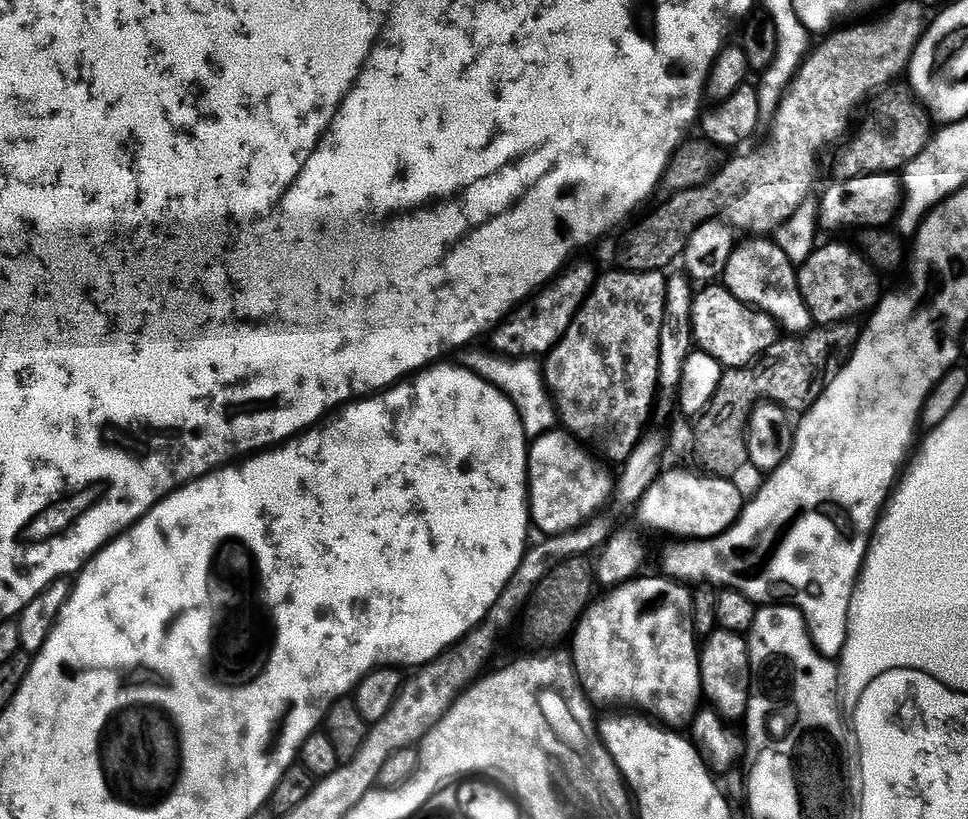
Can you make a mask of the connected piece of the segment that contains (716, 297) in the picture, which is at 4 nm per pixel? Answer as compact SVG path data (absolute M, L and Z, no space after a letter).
M704 286L692 300L692 332L696 335L695 347L710 354L710 344L720 340L720 348L712 348L710 358L714 358L721 369L744 368L760 352L760 336L756 333L756 324L752 321L753 313L734 298L723 286Z

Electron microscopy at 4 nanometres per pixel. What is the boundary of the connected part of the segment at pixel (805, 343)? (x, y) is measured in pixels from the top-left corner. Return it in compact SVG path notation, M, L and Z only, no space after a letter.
M845 322L827 327L816 326L803 338L784 338L788 340L769 350L768 356L772 360L766 361L764 369L756 376L757 392L765 396L763 399L769 405L779 406L788 412L796 412L795 414L807 412L852 354L858 337L858 328L854 325L855 323Z

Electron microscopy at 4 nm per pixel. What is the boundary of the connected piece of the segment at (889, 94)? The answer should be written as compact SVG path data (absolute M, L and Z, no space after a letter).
M892 86L881 91L871 101L872 113L861 122L860 129L858 124L855 129L856 137L854 132L851 139L843 145L844 153L836 160L836 174L834 174L836 180L899 173L899 168L904 168L907 164L909 167L929 144L933 121L930 119L928 109L913 93L911 96L910 93L896 87Z

